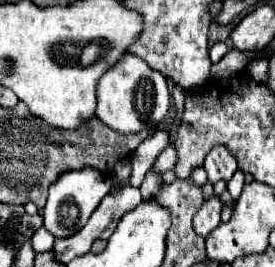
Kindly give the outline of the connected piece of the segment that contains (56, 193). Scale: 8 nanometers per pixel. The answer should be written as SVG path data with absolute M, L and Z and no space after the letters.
M84 168L84 170L74 170L66 172L60 176L56 184L50 186L48 192L48 202L44 206L44 226L48 232L52 232L54 238L66 238L76 234L90 218L90 214L98 208L102 198L110 190L110 178L102 176L94 168Z

